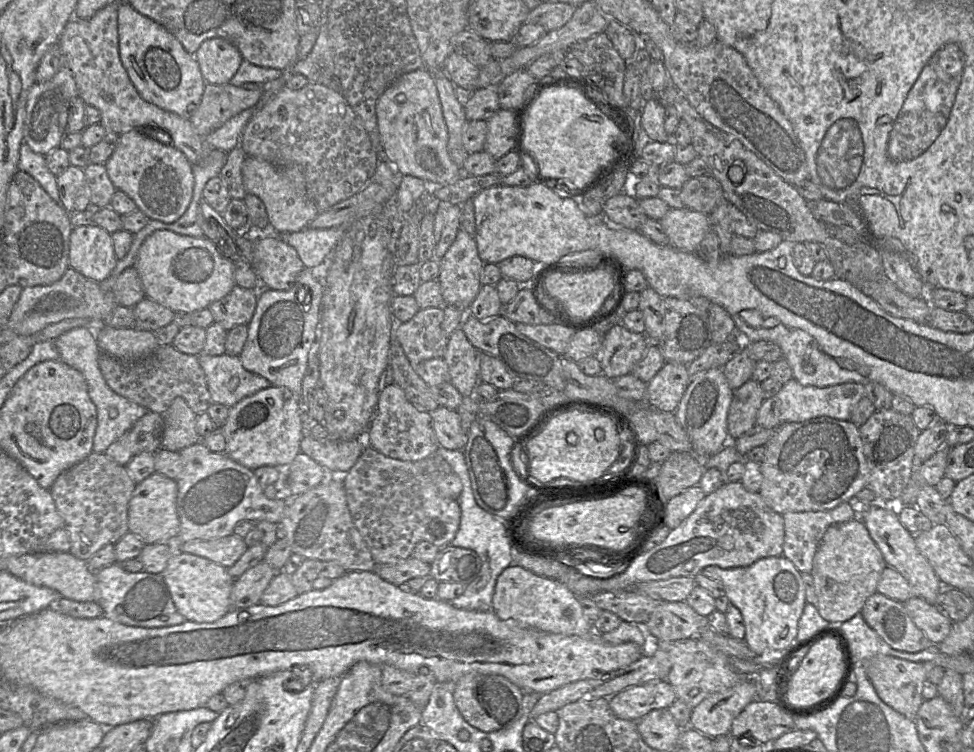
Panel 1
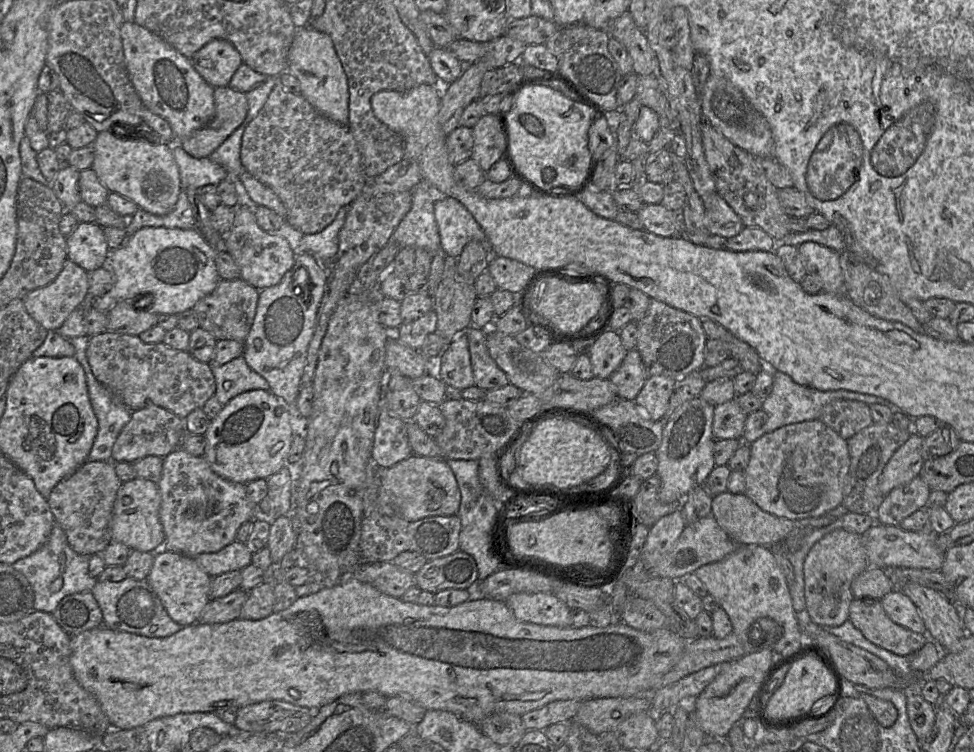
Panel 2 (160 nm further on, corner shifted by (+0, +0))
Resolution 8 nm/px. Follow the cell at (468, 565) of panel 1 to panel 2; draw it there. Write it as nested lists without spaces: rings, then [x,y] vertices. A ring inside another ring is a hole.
[[[461,550],[427,561],[415,573],[416,585],[433,594],[450,588],[467,589],[477,577],[478,568],[474,557]]]

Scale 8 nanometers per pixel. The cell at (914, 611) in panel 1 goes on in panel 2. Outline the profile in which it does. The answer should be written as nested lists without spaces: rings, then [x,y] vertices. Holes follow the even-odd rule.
[[[893,590],[880,599],[886,614],[897,624],[914,632],[927,635],[922,617],[913,603],[901,590]]]

